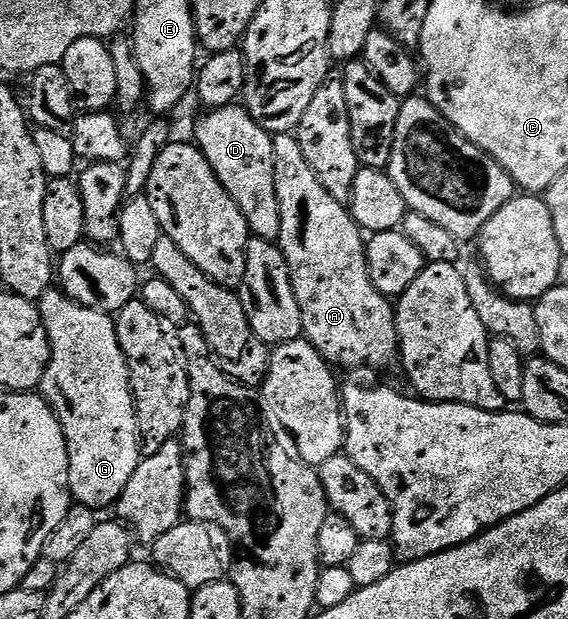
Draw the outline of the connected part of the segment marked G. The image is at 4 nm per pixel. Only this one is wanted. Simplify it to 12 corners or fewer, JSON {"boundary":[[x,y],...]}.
{"boundary":[[37,301],[41,393],[78,505],[114,507],[141,461],[112,315]]}

